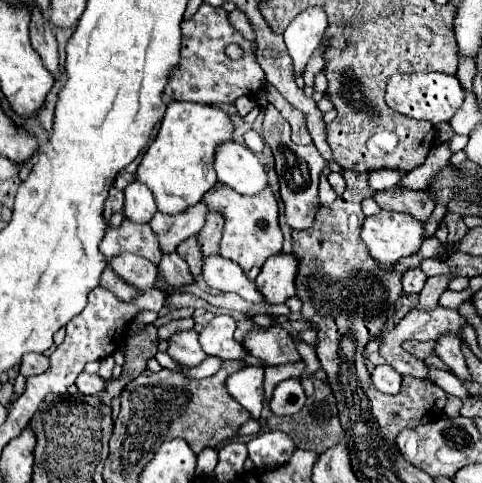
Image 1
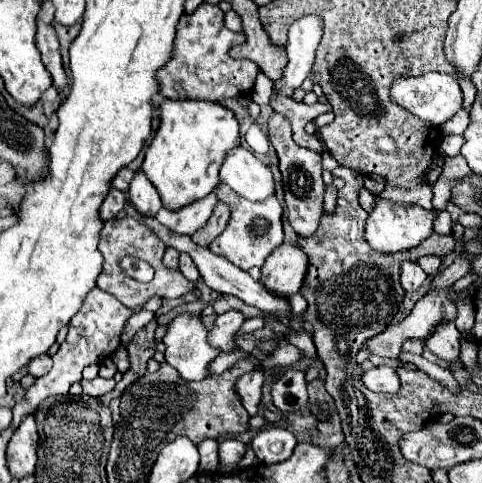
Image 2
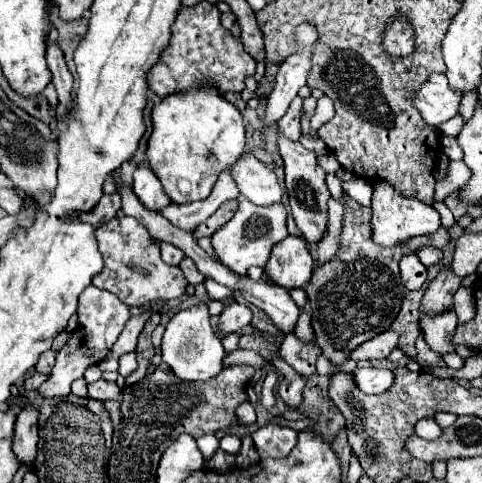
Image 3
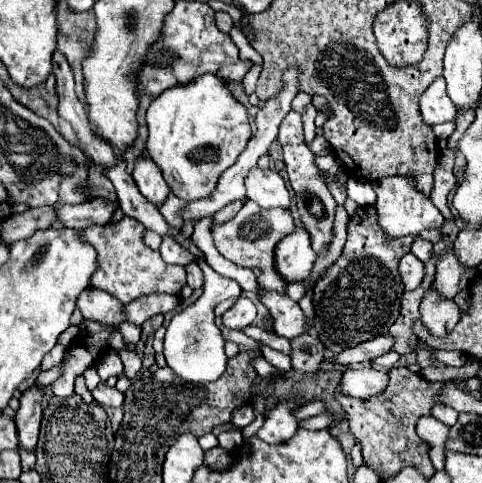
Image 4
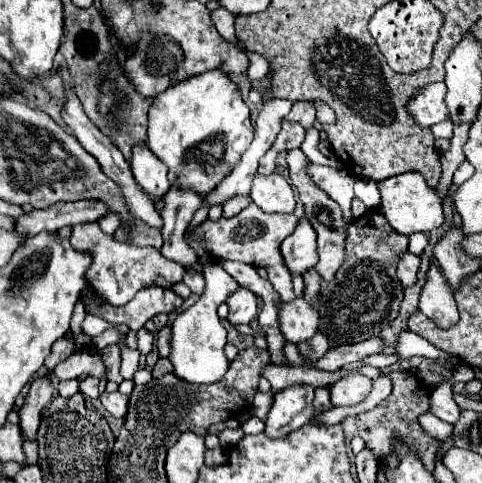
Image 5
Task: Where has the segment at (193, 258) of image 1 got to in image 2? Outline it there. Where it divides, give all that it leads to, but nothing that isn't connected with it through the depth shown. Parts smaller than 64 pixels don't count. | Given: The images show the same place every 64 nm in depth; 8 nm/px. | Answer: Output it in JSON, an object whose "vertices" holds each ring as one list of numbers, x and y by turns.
{"vertices":[[180,254,180,272,194,284,200,280,200,272,188,254]]}

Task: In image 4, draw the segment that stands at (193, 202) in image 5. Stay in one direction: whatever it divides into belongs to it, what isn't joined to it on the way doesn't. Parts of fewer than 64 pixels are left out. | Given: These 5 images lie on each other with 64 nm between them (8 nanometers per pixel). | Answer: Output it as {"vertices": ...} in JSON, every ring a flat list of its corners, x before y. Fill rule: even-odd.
{"vertices":[[172,192,168,194,168,200,164,200,164,204,160,206,160,214,168,220,168,224,184,226,184,220,180,220,180,208,184,208,184,202,188,200,180,200,178,196,172,196],[164,236,160,254,164,262,170,262,170,264,188,264,190,262,188,258,192,258,192,252,188,252,188,248,184,248,174,236]]}

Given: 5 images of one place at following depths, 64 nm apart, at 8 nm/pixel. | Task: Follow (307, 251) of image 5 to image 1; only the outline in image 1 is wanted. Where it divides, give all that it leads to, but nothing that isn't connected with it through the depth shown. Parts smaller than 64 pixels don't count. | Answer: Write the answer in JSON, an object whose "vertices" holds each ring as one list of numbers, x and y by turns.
{"vertices":[[280,252,276,256,270,256,256,278,256,286,264,296,264,300,268,300,268,304,282,304,290,296,294,296,296,272,298,260,294,254]]}

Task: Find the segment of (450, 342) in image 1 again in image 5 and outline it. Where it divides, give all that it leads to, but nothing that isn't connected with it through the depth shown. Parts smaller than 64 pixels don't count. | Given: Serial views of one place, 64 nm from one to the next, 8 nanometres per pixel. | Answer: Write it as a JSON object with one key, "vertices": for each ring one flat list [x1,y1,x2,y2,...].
{"vertices":[[436,262,430,264,430,270,426,274,426,282,420,292,420,310,440,328,450,328,458,322,454,292,448,288,448,282,444,280,444,274]]}

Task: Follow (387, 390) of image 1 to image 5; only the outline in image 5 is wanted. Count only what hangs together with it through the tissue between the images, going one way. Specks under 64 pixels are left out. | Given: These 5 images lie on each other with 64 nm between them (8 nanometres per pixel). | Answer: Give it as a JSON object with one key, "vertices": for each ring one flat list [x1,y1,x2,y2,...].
{"vertices":[[360,374,348,376,332,384,330,402,332,406,356,406,360,404,372,390,372,380]]}

